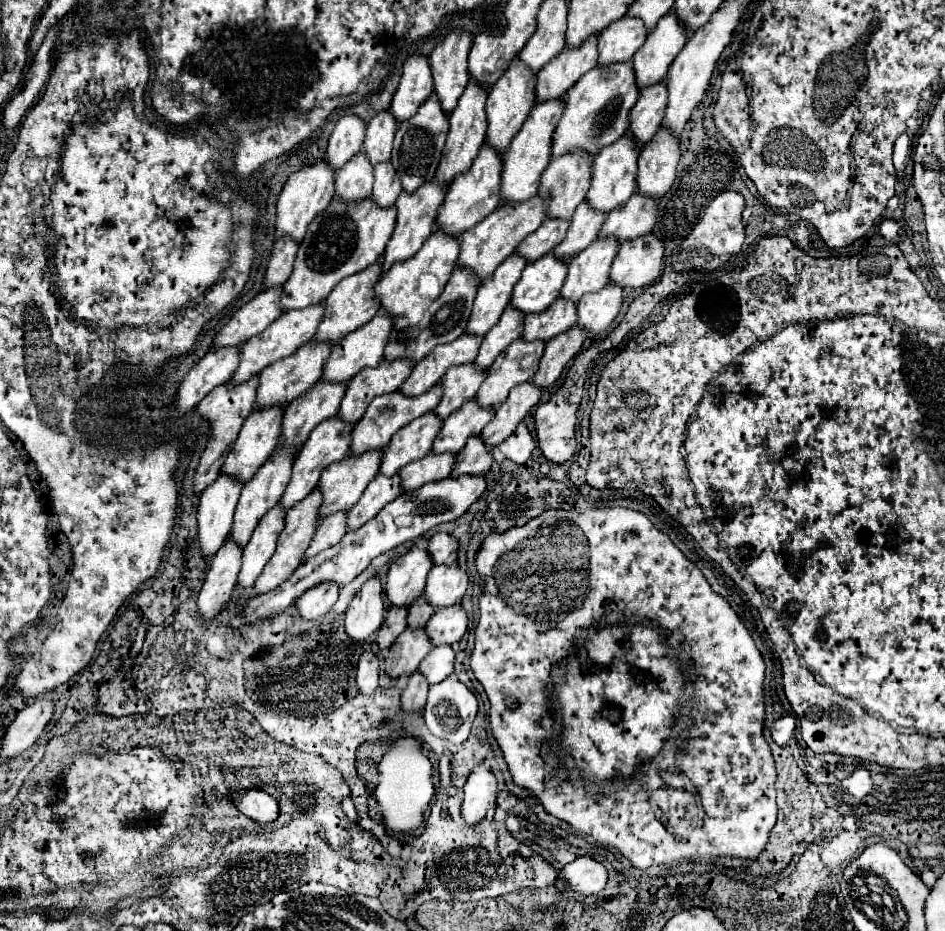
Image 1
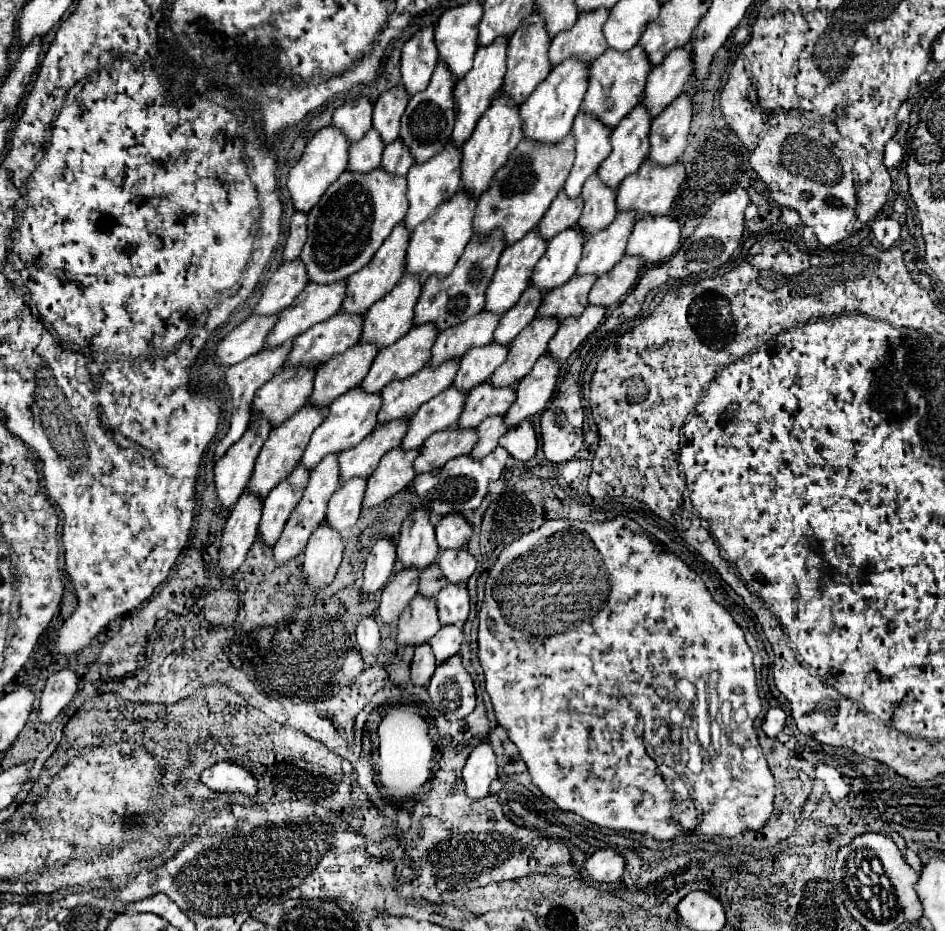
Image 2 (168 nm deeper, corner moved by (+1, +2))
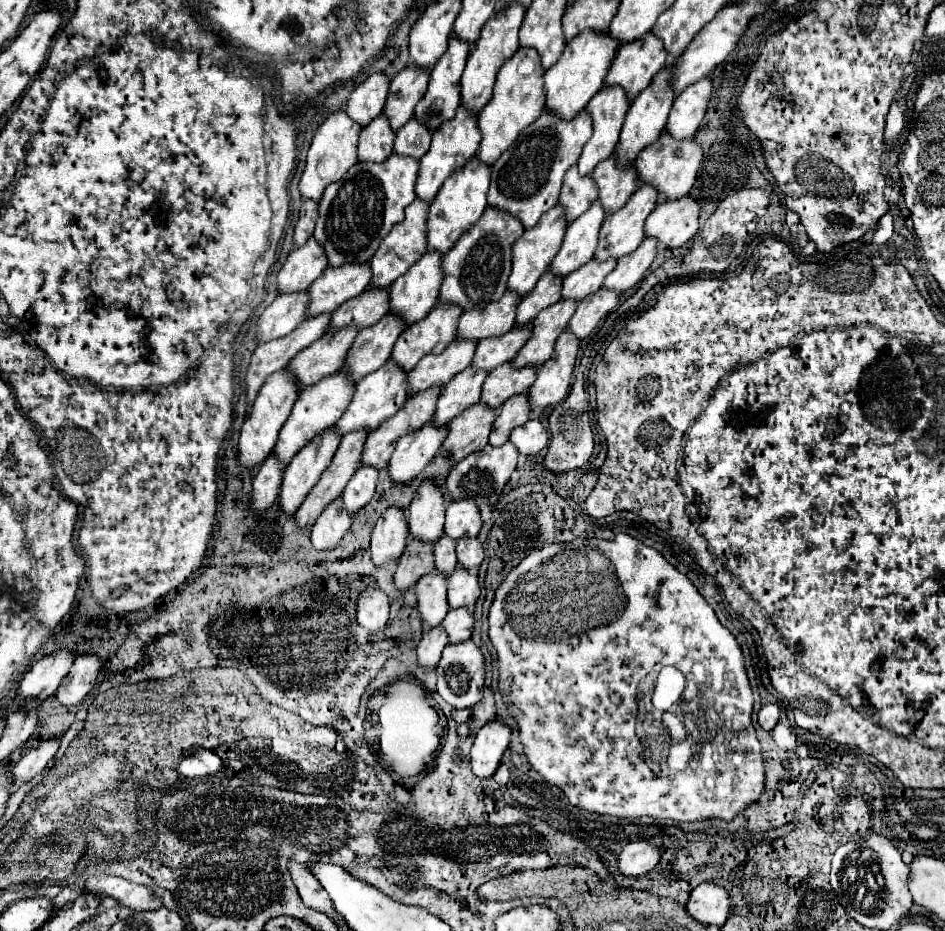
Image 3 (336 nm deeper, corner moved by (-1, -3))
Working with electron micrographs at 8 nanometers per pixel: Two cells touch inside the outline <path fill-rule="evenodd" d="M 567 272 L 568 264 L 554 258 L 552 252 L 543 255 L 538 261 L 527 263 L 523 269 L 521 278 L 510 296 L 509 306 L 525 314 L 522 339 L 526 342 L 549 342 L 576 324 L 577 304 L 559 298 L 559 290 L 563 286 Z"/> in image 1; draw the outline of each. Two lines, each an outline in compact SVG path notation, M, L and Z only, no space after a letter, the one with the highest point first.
M552 252L543 255L538 261L527 263L523 269L521 278L517 281L512 295L510 296L509 306L521 314L529 315L545 311L546 307L551 306L559 298L559 290L563 286L568 272L568 264L554 258Z
M557 298L545 311L525 315L522 339L526 342L549 342L574 327L577 321L577 304Z

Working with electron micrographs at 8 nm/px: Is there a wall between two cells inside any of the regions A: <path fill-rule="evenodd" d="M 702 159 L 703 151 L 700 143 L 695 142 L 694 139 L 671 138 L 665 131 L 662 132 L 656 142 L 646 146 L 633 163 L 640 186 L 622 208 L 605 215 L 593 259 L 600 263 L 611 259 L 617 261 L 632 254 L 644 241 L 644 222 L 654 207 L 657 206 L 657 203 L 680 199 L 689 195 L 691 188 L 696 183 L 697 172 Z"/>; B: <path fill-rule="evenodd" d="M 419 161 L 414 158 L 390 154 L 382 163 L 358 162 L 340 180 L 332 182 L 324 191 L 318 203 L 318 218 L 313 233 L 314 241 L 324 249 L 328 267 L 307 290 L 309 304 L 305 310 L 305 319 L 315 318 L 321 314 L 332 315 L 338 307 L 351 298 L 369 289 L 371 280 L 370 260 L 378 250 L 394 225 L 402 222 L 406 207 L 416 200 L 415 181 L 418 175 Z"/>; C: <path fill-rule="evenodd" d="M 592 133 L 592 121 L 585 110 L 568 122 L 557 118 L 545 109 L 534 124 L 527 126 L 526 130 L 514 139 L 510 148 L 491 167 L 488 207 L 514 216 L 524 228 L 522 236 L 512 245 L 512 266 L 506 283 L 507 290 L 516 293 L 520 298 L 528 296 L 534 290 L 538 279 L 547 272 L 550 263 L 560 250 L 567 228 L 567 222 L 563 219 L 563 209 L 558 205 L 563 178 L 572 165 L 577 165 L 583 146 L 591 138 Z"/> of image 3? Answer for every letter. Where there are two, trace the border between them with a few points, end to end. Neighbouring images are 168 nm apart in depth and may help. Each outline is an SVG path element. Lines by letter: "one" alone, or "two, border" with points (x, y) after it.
A: two, border (640, 184), (646, 183), (651, 185), (659, 200)
B: two, border (368, 263), (359, 264), (352, 262), (337, 267), (329, 265)
C: two, border (557, 205), (548, 209), (534, 225), (524, 230)

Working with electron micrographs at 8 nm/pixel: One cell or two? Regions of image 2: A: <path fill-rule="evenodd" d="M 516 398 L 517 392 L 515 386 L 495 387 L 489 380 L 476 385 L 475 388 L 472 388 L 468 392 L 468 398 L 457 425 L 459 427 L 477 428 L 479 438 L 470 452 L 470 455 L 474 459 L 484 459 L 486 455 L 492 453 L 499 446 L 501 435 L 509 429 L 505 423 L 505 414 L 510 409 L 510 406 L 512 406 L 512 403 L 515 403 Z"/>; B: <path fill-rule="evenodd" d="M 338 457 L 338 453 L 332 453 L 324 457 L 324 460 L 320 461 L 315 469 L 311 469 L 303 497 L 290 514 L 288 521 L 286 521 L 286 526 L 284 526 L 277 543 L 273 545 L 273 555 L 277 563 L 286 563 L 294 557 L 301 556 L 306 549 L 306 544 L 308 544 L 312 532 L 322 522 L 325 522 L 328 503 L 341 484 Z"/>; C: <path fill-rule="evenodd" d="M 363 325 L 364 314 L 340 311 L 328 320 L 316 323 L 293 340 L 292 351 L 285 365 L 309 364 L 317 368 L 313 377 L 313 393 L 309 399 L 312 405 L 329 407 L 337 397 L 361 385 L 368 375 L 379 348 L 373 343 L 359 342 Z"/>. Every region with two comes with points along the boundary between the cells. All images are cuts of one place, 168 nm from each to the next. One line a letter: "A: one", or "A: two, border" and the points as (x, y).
A: two, border (504, 415), (492, 414), (486, 416), (477, 425), (477, 428)
B: one
C: two, border (359, 342), (338, 352), (316, 367)

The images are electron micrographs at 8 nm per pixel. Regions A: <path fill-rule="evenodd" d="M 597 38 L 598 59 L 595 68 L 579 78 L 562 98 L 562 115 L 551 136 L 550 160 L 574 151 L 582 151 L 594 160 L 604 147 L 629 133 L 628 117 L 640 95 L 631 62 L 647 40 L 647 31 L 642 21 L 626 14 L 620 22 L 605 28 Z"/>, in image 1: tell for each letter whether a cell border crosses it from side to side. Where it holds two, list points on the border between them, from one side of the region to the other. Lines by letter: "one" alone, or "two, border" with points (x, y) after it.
A: two, border (630, 63), (628, 61), (622, 64), (609, 65), (606, 68), (595, 66)

